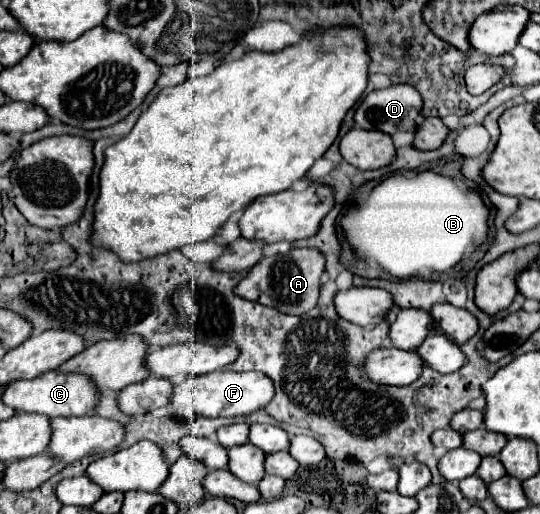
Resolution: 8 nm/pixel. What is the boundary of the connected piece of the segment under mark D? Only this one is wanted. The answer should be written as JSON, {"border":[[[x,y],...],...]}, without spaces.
{"border":[[[395,84],[369,92],[355,110],[355,122],[363,130],[381,130],[395,134],[399,130],[415,132],[415,118],[421,114],[421,96],[409,84]]]}

